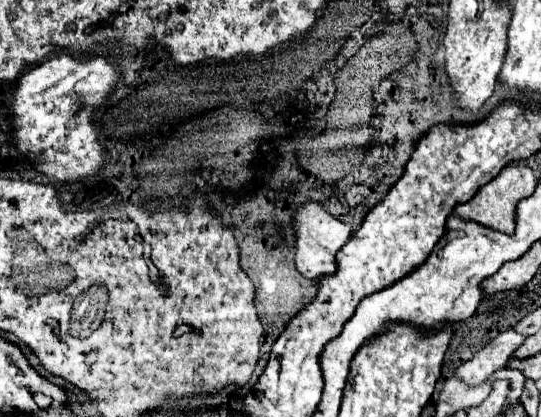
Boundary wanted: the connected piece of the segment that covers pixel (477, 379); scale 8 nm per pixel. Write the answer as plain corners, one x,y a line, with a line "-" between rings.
506,330
506,332
498,334
490,344
486,344
482,350
478,350
468,362
458,366
454,370
454,378
462,380
464,384
470,384
470,386
478,386
478,384
486,382
496,370
506,366
508,358
514,354
514,350
522,342
524,342
524,336
514,330

